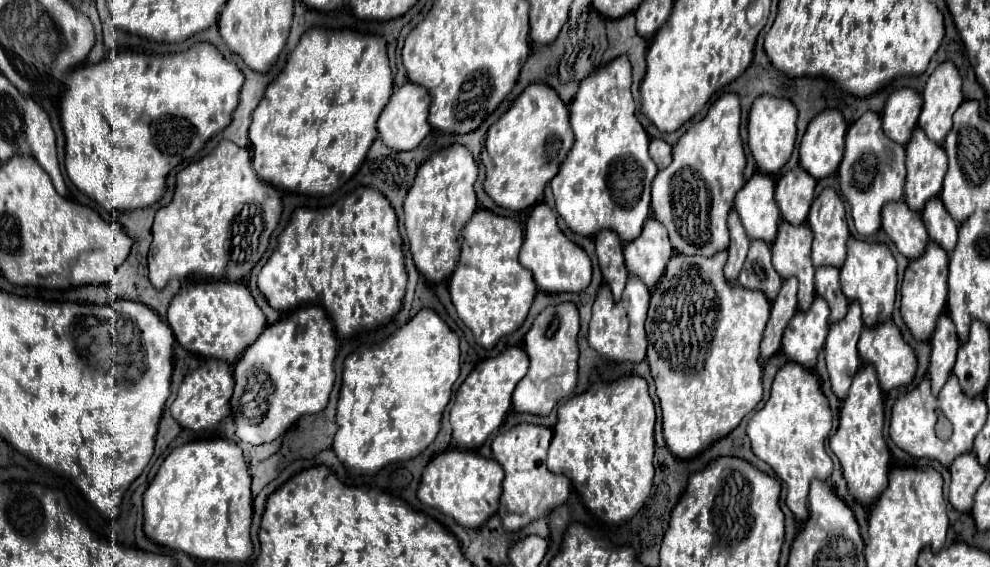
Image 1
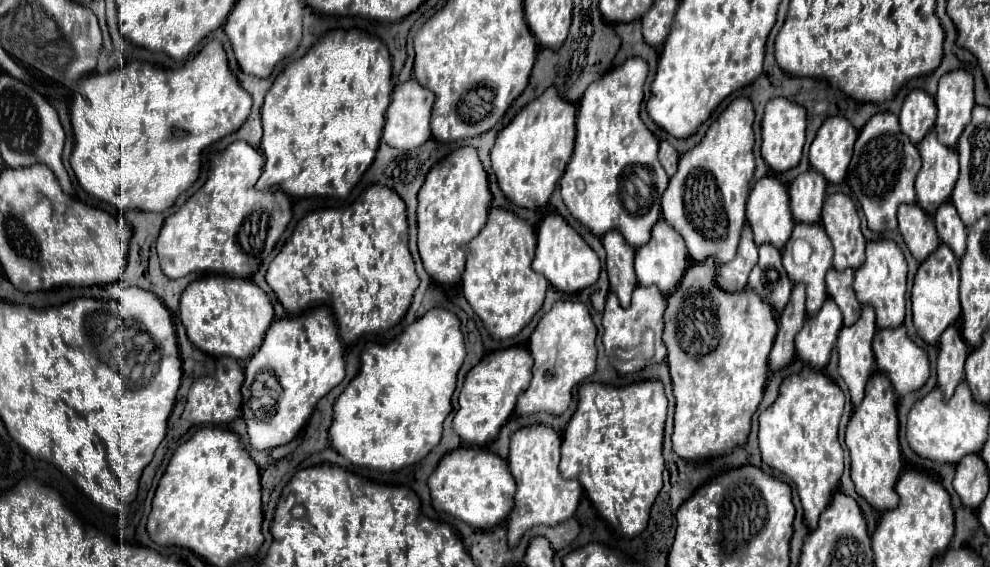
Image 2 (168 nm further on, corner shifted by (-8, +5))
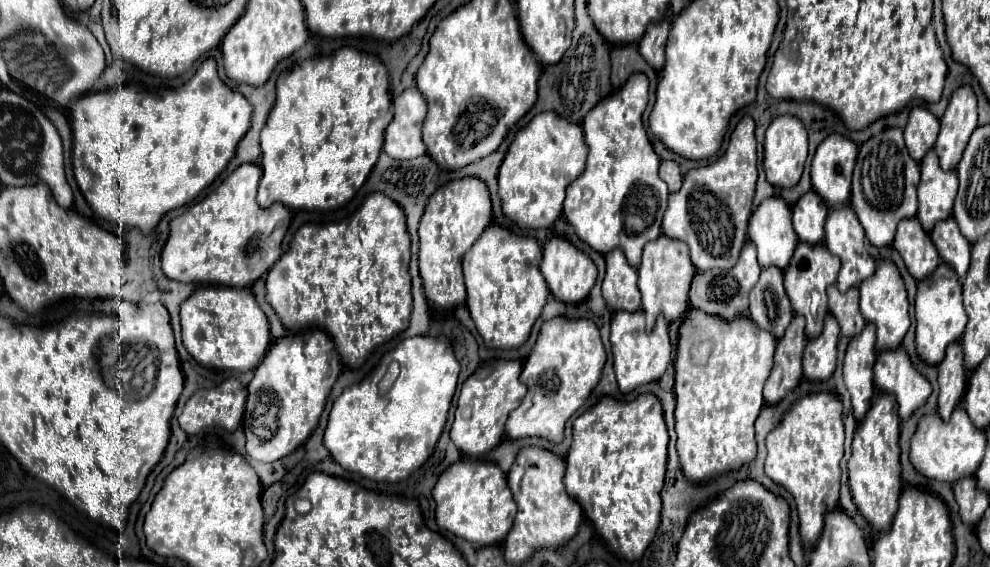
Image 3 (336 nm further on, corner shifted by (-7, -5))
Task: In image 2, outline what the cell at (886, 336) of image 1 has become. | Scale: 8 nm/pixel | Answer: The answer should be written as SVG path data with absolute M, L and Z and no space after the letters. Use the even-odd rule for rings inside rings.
M889 328L889 330L877 330L875 340L873 340L873 352L875 352L875 362L877 362L877 370L887 374L895 392L899 396L905 396L909 392L919 390L927 378L929 378L929 358L927 354L907 336L905 328Z

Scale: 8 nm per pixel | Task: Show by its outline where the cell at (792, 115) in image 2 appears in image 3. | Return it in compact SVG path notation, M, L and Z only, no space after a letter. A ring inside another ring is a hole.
M790 114L774 118L774 122L766 130L766 140L764 140L764 170L768 182L778 188L796 186L802 176L806 156L808 156L808 134L804 124Z

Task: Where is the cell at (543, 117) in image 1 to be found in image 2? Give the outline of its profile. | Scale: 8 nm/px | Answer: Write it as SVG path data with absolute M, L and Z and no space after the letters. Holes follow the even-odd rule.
M547 88L539 98L529 102L507 128L499 132L491 150L491 162L499 188L513 204L529 210L547 206L571 160L575 144L575 112L575 106L561 100L557 90Z

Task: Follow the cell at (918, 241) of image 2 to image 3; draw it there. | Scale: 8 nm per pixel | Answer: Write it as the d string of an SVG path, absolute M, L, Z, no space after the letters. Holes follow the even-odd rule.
M904 218L898 222L894 248L900 252L906 268L916 280L930 276L936 270L936 264L940 264L936 246L916 218Z

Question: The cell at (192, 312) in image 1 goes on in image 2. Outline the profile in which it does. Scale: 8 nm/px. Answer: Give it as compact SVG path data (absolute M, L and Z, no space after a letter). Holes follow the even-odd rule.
M203 276L193 280L181 296L181 322L191 344L213 356L247 360L261 346L273 320L269 296L251 280L231 276Z

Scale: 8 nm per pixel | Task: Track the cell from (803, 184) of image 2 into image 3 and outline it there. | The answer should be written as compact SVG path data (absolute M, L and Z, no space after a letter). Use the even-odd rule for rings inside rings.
M814 190L800 196L800 200L792 206L792 222L798 238L808 240L808 244L822 242L826 212L828 204Z

